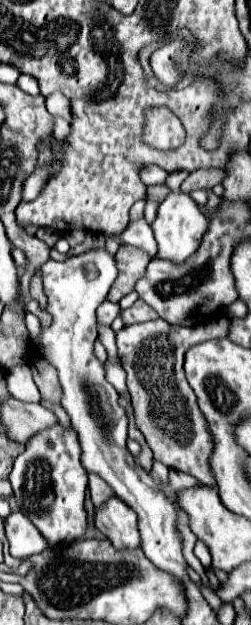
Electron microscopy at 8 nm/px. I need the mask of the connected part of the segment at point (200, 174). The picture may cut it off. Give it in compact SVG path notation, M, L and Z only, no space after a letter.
M198 169L198 171L192 171L190 177L182 183L182 193L192 193L196 189L212 189L214 185L222 183L224 179L224 171L220 169Z

